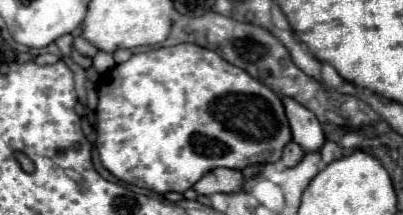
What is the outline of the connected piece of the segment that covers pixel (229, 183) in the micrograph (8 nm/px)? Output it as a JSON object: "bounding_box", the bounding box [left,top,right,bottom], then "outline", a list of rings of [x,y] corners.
{"bounding_box":[192,167,242,195],"outline":[[[218,167],[208,171],[192,189],[200,195],[214,195],[214,193],[234,193],[242,187],[242,173],[228,167]]]}

